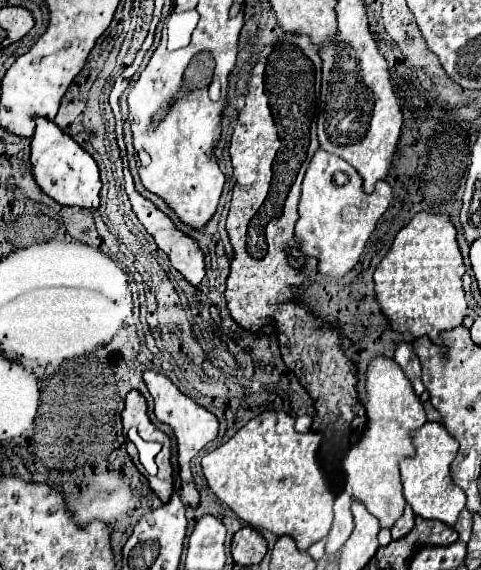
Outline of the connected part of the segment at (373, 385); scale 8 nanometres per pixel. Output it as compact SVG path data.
M378 356L374 362L370 362L366 372L366 390L368 402L364 408L368 414L368 426L364 434L352 438L352 448L344 460L346 484L352 492L352 498L362 502L366 510L378 518L380 528L392 528L406 506L398 464L406 456L416 454L412 434L426 422L426 412L422 402L412 394L408 378L400 374L400 368L394 364L394 360L384 356Z

